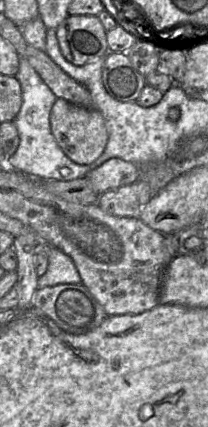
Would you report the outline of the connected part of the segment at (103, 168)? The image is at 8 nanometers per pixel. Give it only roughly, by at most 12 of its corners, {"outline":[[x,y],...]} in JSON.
{"outline":[[111,158],[85,176],[92,189],[108,190],[140,180],[140,168]]}

